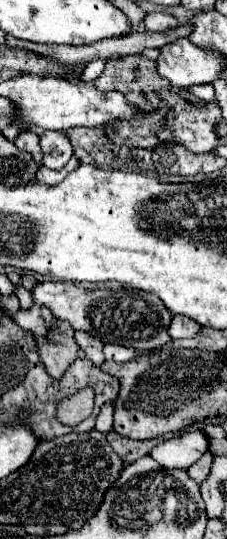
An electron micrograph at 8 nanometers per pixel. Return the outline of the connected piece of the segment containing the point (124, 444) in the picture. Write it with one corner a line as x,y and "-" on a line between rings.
113,430
107,434
107,438
117,438
116,441
111,441
110,445
113,450
121,456
123,464
131,464
133,460
149,454
149,450
163,440
163,438
153,438
153,440
137,442
137,440
129,440
129,438
123,438
123,436
119,436
119,434
113,434

